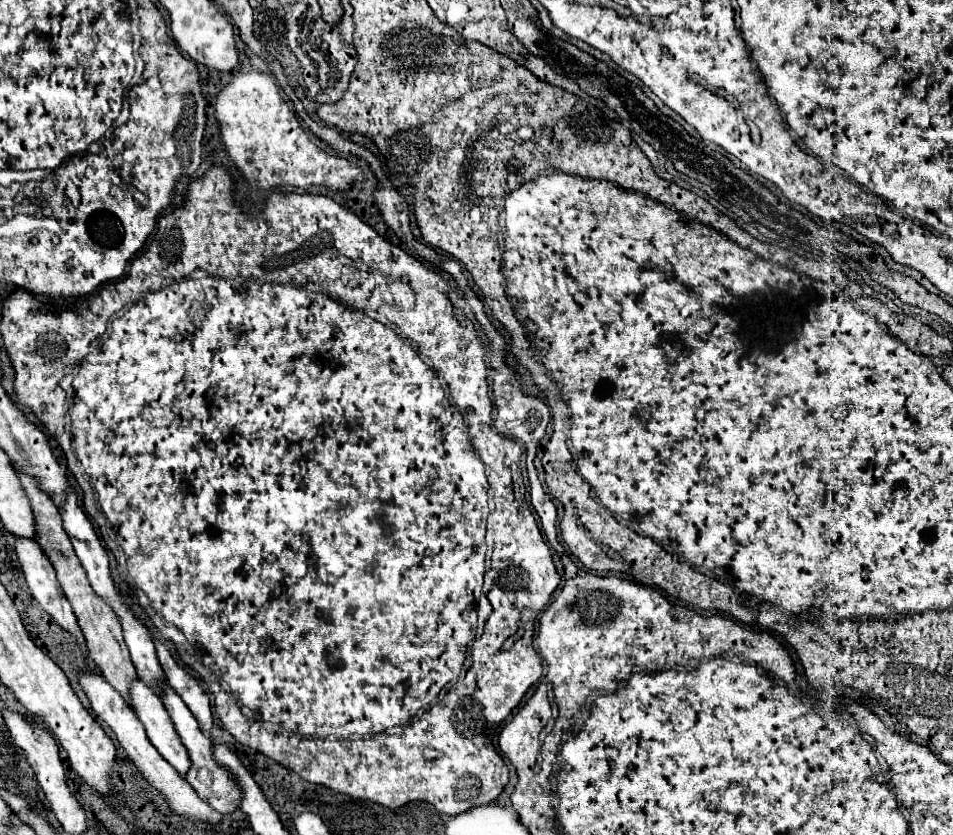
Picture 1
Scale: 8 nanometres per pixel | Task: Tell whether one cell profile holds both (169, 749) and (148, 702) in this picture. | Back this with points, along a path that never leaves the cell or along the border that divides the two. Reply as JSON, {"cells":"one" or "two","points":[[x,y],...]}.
{"cells":"one","points":[[160,729]]}

